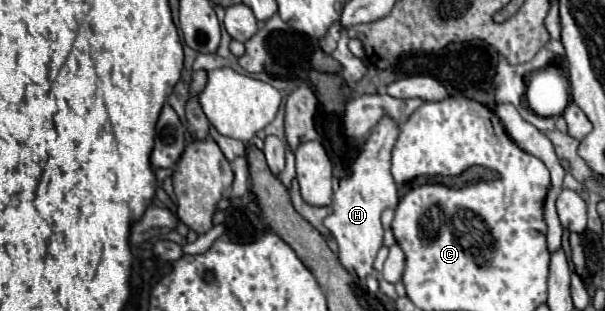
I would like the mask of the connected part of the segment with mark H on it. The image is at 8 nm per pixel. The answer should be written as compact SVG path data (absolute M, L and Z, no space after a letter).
M382 119L368 135L362 153L352 165L352 175L340 181L338 191L334 193L332 213L324 219L330 233L338 241L338 259L344 269L352 275L366 277L372 273L372 265L378 249L382 247L382 223L380 215L386 207L398 205L398 191L390 175L390 147L398 137L398 127L392 119Z

